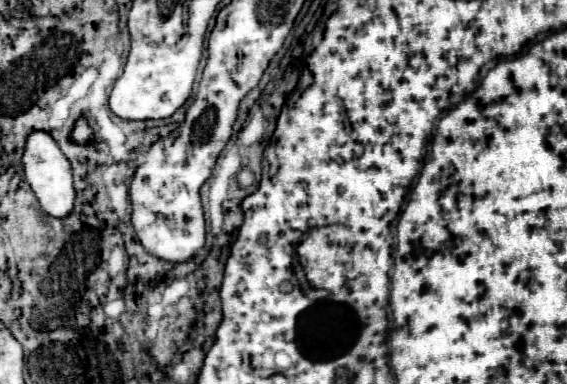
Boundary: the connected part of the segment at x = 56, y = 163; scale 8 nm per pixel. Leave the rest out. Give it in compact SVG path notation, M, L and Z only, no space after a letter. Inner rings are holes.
M33 132L27 138L25 154L23 154L23 166L25 166L25 178L31 184L41 208L55 216L65 218L73 210L75 190L73 190L73 176L71 176L71 164L59 150L57 142L47 132Z

